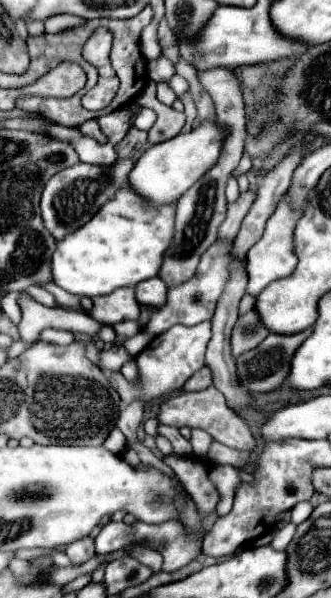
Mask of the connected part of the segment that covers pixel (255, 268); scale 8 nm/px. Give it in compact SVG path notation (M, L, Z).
M283 197L275 209L275 213L269 217L267 227L263 237L249 249L247 253L247 273L249 273L249 281L247 281L247 291L249 295L259 295L271 281L287 277L289 273L293 273L295 265L297 265L297 257L293 253L293 229L297 219L301 217L303 211L291 211L287 197Z

